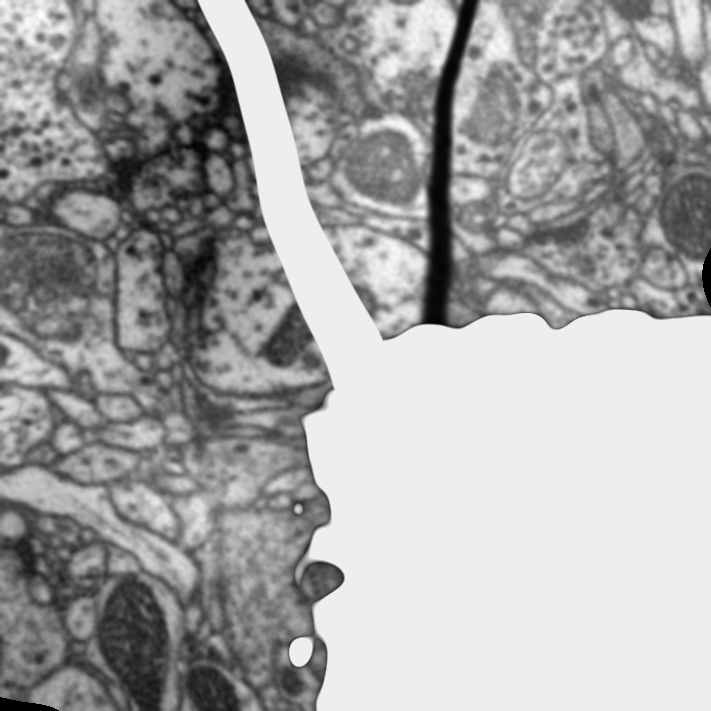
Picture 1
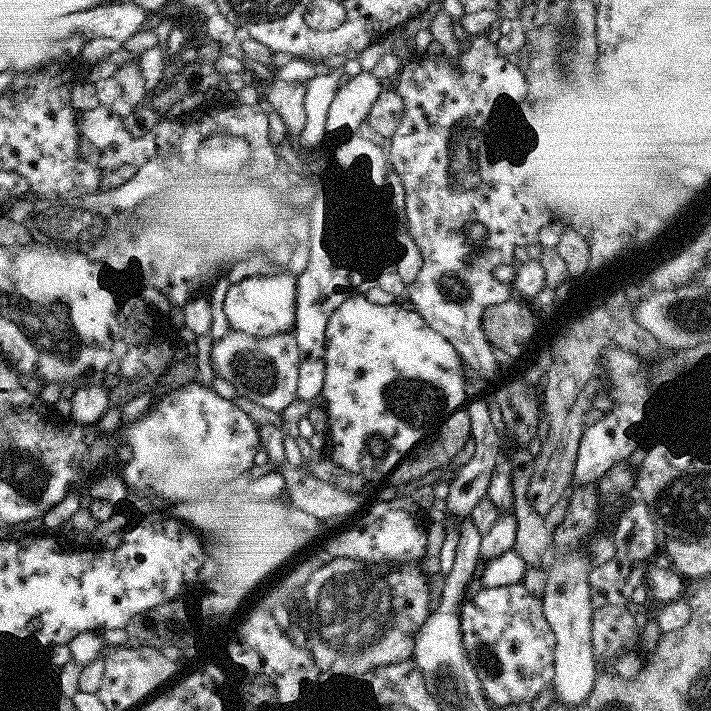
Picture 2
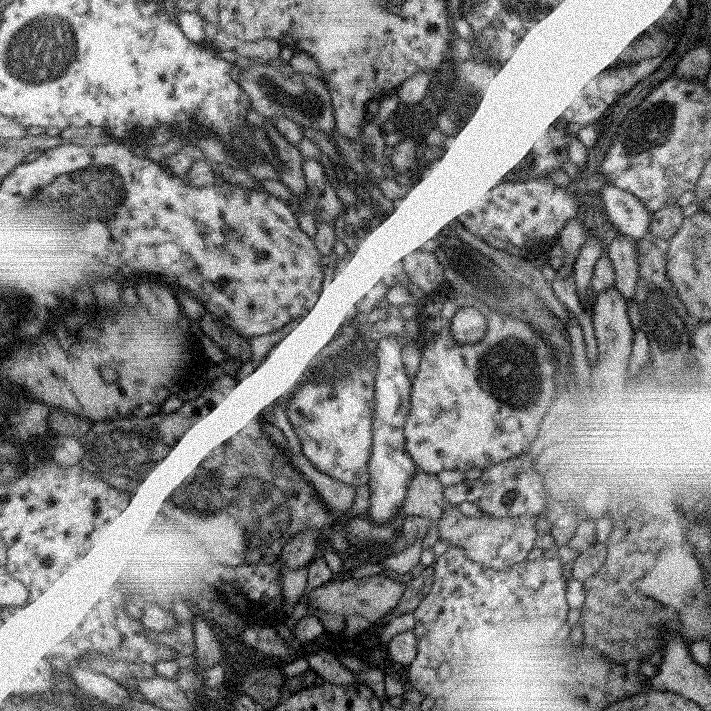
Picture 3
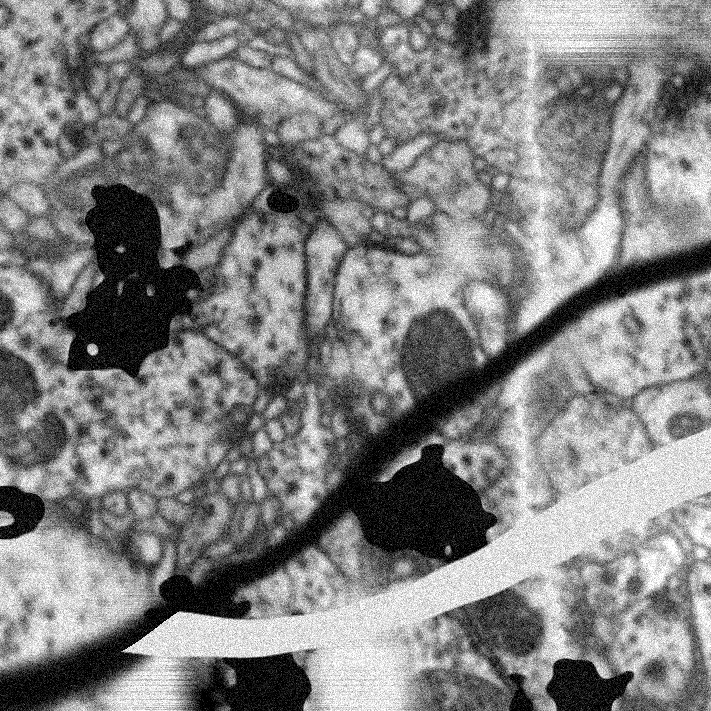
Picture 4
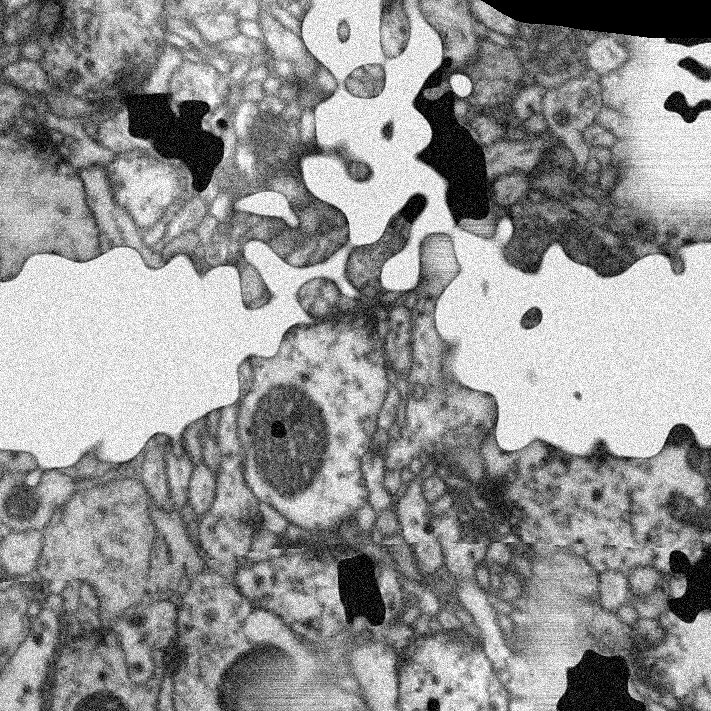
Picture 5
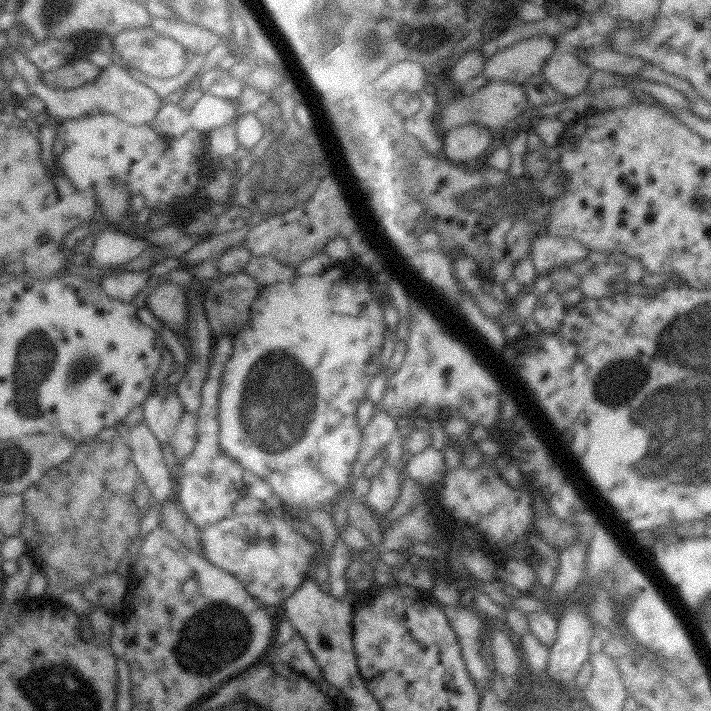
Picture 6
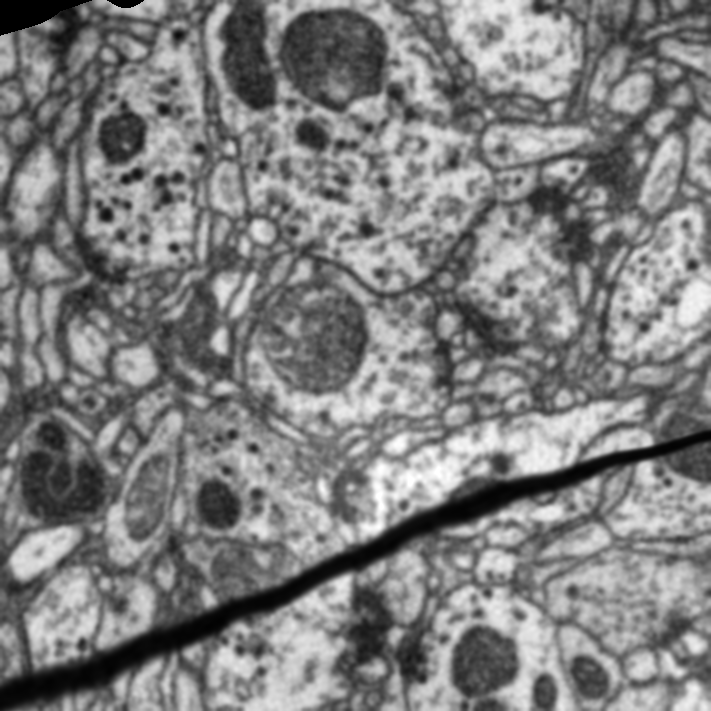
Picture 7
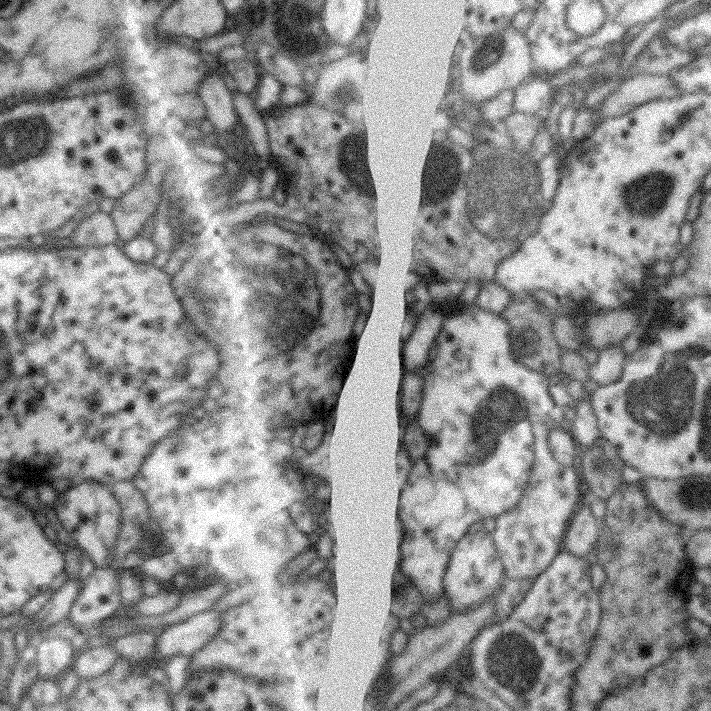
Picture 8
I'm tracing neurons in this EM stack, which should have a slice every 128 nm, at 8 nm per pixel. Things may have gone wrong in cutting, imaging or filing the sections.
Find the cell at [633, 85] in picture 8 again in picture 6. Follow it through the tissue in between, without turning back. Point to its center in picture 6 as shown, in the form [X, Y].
[83, 73]

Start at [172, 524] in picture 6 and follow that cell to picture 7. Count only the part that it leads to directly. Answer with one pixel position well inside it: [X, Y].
[615, 485]

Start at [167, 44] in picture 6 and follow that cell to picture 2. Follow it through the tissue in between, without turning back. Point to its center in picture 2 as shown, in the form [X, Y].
[453, 153]

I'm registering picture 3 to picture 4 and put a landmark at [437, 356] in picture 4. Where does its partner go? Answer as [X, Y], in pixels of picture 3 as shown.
[517, 373]

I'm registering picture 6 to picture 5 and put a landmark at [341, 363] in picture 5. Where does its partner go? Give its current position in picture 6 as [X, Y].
[339, 313]

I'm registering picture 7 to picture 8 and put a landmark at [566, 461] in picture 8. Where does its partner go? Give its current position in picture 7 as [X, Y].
[514, 539]

